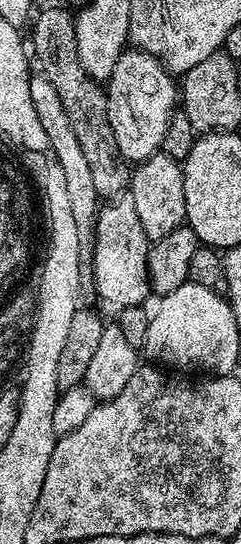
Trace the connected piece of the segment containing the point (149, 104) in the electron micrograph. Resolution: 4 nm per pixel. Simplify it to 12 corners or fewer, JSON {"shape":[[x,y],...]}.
{"shape":[[146,52],[120,54],[105,81],[118,153],[159,151],[180,100]]}

